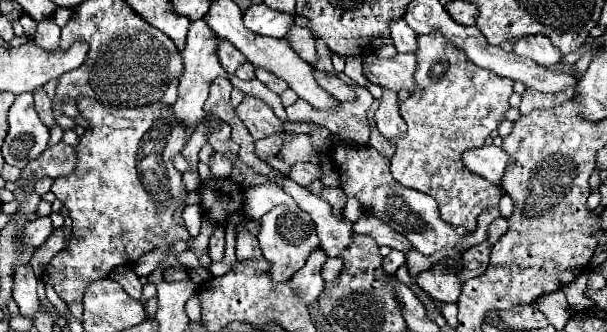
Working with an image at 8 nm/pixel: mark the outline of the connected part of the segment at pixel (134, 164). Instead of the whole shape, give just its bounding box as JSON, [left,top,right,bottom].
[43,98,191,304]

